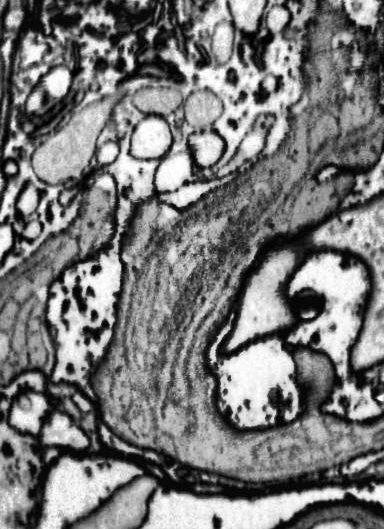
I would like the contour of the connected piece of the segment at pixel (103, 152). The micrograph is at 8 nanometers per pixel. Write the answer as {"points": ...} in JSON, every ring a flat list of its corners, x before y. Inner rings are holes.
{"points":[[106,143,106,145,98,147,98,165,100,167,114,163,116,157,118,157,118,145,116,143]]}

